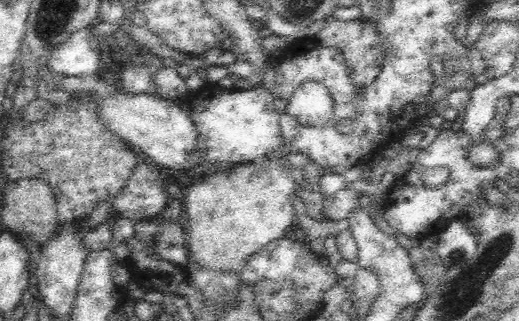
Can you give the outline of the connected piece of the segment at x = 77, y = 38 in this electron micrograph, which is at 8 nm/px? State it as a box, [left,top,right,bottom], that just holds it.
[46,28,99,77]

